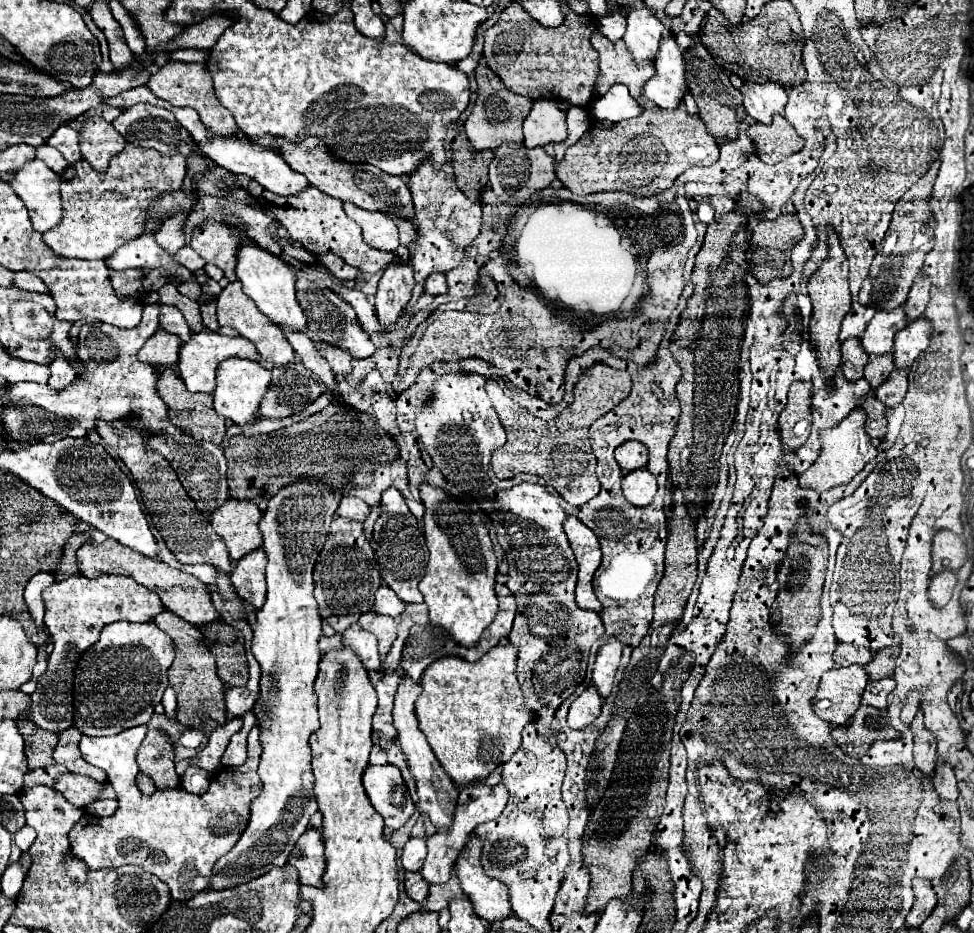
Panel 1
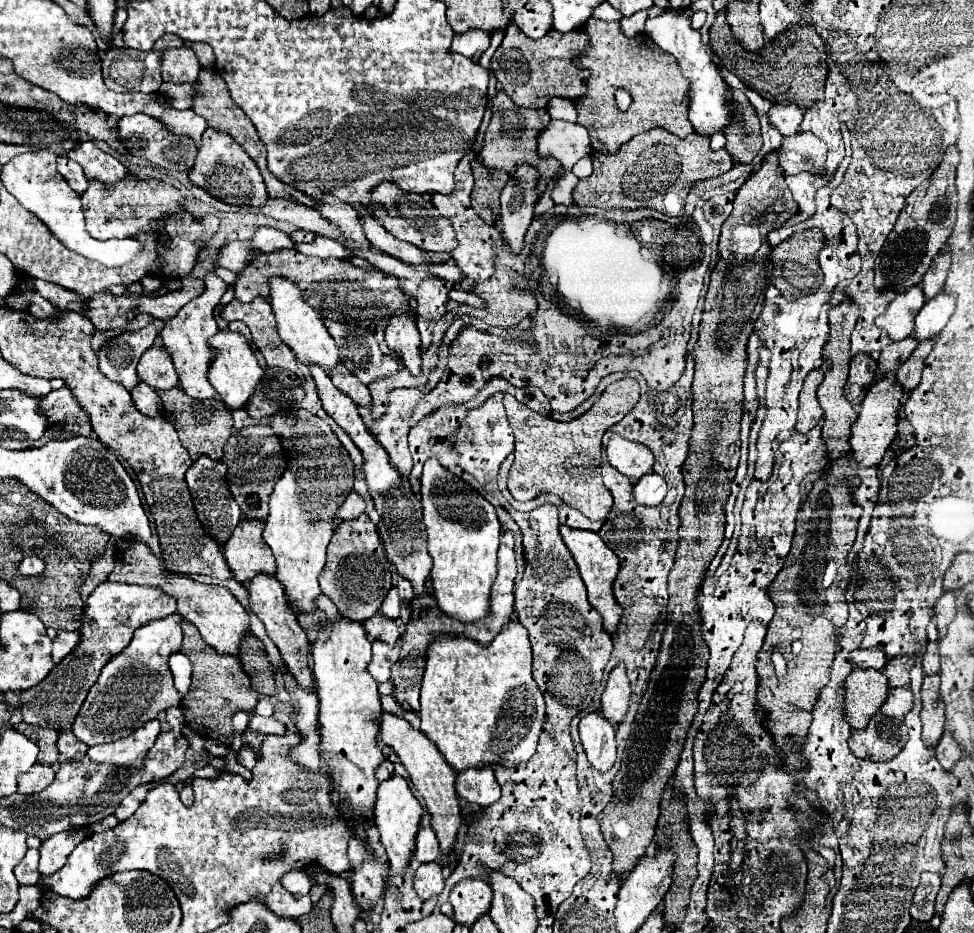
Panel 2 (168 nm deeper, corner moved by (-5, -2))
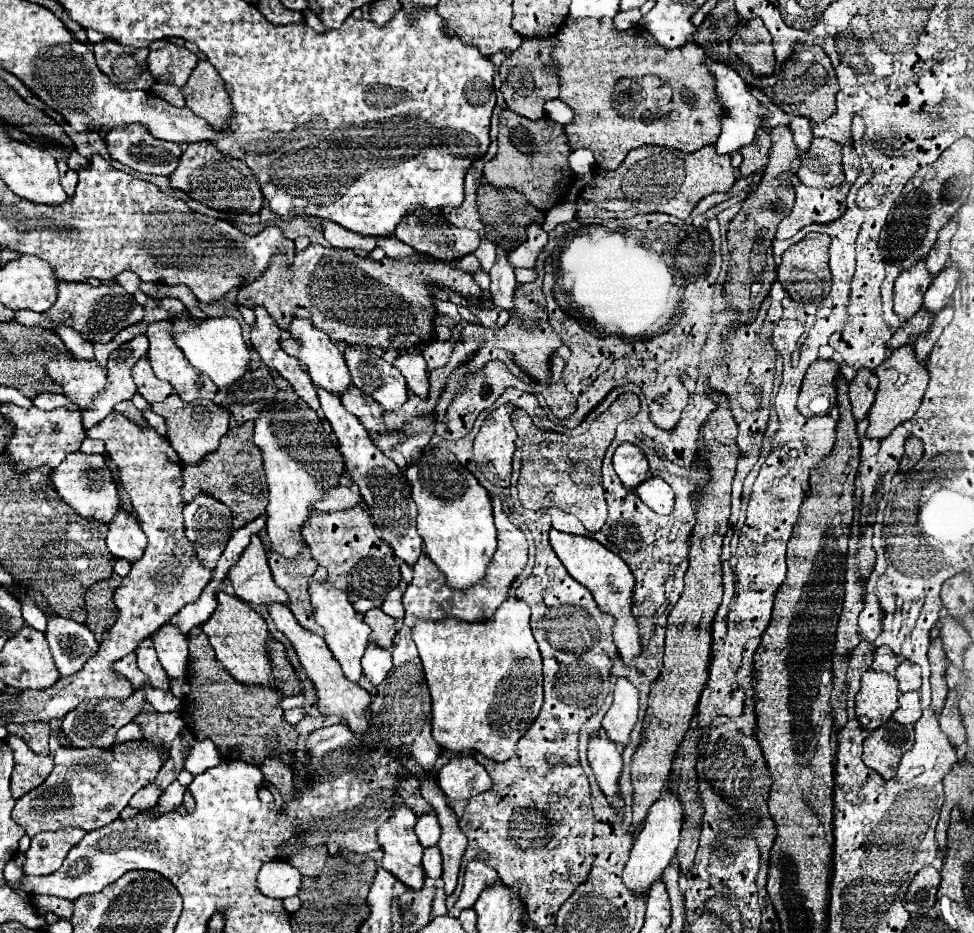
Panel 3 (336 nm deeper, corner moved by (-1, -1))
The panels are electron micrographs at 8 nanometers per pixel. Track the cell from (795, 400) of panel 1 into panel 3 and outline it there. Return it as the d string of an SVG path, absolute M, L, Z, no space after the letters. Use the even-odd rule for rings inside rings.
M816 360L810 364L798 396L798 410L802 416L823 416L834 407L837 398L834 378L838 372L840 364L834 360Z

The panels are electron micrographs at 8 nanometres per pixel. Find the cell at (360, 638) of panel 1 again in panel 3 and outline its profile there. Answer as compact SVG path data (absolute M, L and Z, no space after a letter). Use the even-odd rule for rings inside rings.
M370 642L368 648L366 648L366 654L362 656L362 668L364 668L364 676L374 686L378 686L386 678L388 670L392 668L390 650L388 648L380 648L374 642Z

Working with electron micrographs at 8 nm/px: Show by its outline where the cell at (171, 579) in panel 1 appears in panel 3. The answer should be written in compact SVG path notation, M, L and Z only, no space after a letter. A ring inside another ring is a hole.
M226 592L216 594L218 606L212 612L212 616L202 624L204 634L208 636L218 662L228 668L228 672L244 684L264 684L272 686L272 676L270 676L270 660L266 654L266 640L268 640L268 628L264 618L254 612L248 604L244 604L240 598L230 596Z

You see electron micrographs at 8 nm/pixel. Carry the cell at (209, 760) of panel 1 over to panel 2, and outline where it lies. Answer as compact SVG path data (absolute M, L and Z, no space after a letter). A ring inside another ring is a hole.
M252 717L250 719L250 729L260 731L260 733L274 733L274 735L286 735L286 725L280 723L274 717Z

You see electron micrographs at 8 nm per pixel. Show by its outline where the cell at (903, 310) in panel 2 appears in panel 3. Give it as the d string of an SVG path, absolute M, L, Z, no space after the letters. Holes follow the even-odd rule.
M924 260L918 262L916 266L912 266L912 270L904 270L894 282L894 314L902 320L910 320L922 308L922 296L928 290L930 282L932 282L932 276L928 274L928 268L924 266Z

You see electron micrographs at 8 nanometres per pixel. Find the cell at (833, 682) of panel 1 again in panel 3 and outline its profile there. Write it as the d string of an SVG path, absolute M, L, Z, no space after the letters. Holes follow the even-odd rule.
M866 670L856 694L856 716L864 730L872 732L882 726L898 706L896 678L886 672Z

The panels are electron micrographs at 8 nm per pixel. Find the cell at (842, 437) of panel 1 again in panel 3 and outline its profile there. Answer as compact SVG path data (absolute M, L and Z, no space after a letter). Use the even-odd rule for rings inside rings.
M904 346L902 350L894 350L892 356L888 356L876 368L876 376L880 380L880 384L876 390L876 400L866 416L870 422L866 428L866 436L870 440L884 440L890 436L890 432L898 424L912 418L916 414L916 410L920 408L924 390L928 386L928 372L926 372L924 362L916 362L916 358L912 358L912 346Z

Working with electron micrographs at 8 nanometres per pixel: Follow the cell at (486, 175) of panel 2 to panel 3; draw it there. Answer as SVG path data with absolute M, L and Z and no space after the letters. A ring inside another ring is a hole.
M480 184L478 194L476 194L476 204L478 204L480 218L484 222L484 228L486 228L486 238L500 238L492 242L498 242L504 250L512 250L524 242L526 238L524 228L530 222L544 222L544 212L536 210L532 204L526 202L524 196L520 196L516 190L510 190L510 188L496 188L492 184Z

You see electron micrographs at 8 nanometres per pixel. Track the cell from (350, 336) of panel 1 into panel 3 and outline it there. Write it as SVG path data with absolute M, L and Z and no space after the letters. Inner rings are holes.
M346 346L346 366L352 382L362 394L372 396L384 410L398 410L406 400L406 380L398 368L384 362L376 352L364 346Z

